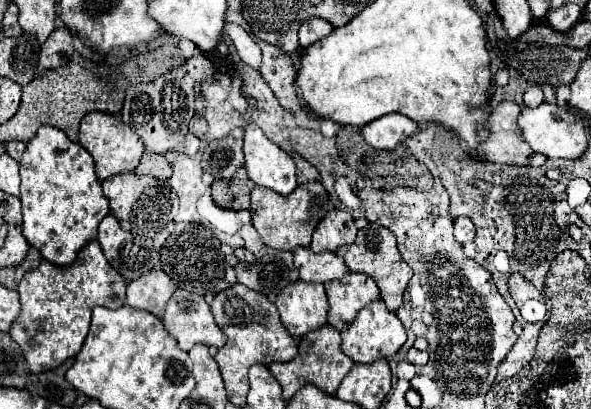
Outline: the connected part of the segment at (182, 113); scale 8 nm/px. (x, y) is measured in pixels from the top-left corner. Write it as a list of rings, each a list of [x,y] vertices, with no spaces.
[[[199,54],[189,58],[179,68],[159,76],[153,82],[133,84],[125,96],[121,120],[139,134],[147,150],[157,154],[179,152],[177,148],[183,144],[185,136],[189,134],[189,122],[193,118],[195,86],[197,82],[203,82],[207,76],[213,76],[213,62],[207,56]]]

